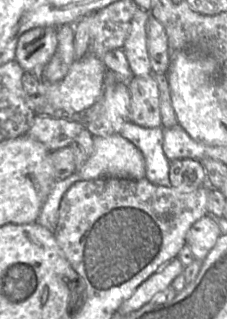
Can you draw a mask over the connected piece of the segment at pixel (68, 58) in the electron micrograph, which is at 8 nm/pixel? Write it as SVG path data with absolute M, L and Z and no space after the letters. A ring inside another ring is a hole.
M64 24L57 28L57 49L51 60L42 68L36 68L34 74L41 82L57 83L68 73L75 61L74 24Z

